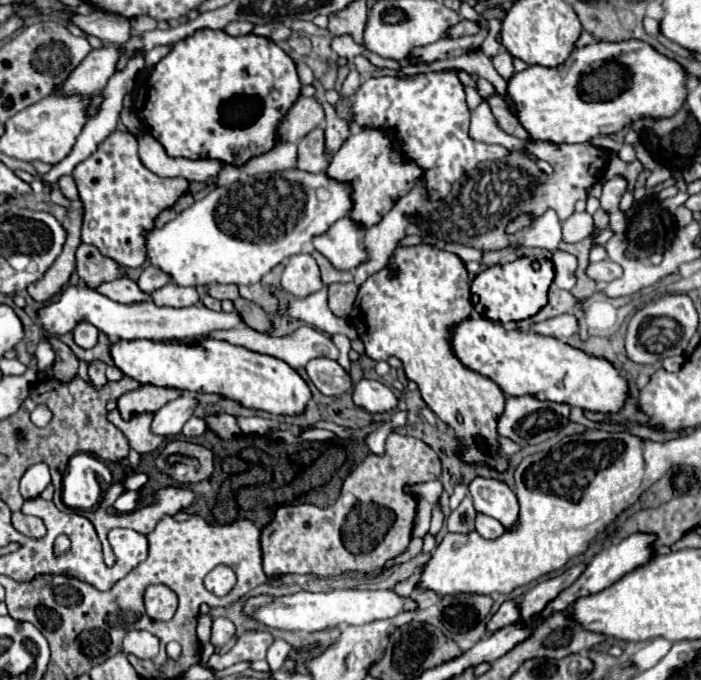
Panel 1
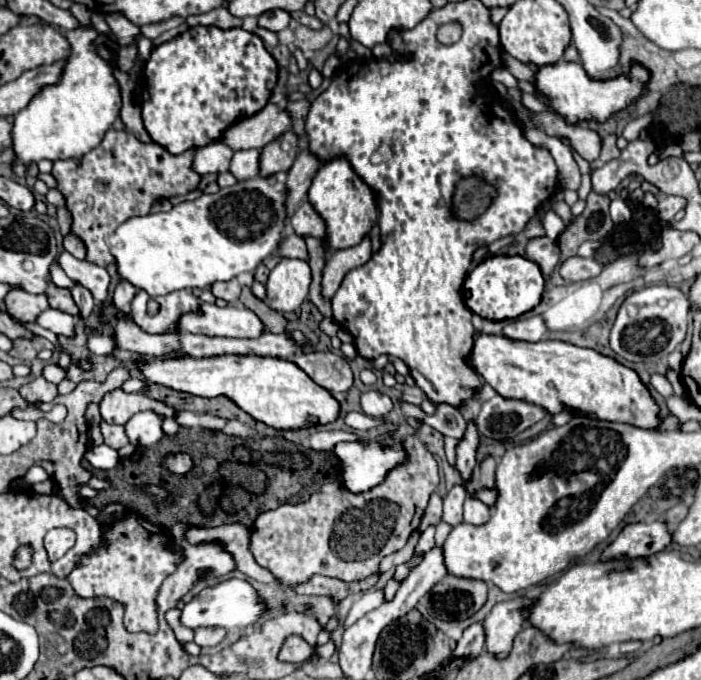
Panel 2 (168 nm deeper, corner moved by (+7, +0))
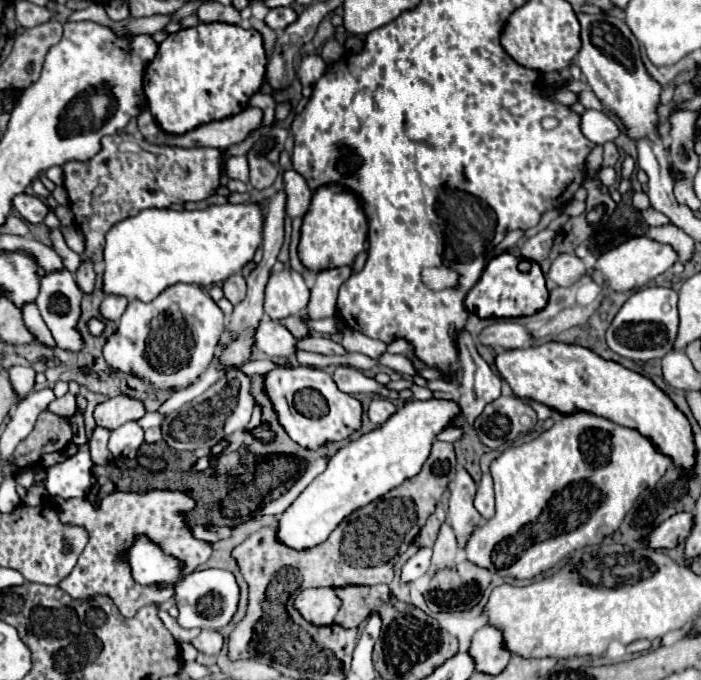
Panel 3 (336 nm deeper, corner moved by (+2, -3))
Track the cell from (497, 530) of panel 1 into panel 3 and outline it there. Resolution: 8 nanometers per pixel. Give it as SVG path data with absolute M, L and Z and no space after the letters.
M483 474L483 480L479 482L477 494L475 494L475 508L477 512L489 520L495 514L495 496L493 496L493 480L489 474Z

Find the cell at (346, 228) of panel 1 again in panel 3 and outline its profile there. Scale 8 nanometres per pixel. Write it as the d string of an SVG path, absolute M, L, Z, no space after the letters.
M295 170L285 172L285 190L287 190L287 216L303 218L311 204L311 188Z

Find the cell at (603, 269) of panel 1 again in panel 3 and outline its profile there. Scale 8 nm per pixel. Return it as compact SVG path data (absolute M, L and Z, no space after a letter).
M561 254L553 266L551 266L551 280L557 282L559 286L571 286L575 282L579 282L583 276L587 274L585 264L581 258L577 258L575 254Z

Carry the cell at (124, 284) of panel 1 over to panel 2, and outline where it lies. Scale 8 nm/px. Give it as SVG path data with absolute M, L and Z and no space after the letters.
M68 251L60 253L58 263L72 281L78 281L86 289L90 289L90 293L94 295L96 301L102 301L108 295L110 277L108 277L108 271L104 267L88 263L88 261L80 261L80 259L72 257Z

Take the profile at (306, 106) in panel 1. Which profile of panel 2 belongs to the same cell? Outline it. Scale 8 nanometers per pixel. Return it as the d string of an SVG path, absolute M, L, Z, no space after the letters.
M268 103L264 109L252 117L234 121L220 137L230 149L262 149L262 145L274 141L280 133L290 129L290 115L274 103Z

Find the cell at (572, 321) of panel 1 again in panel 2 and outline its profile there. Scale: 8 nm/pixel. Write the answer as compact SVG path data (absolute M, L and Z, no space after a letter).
M530 317L530 319L514 319L508 321L502 329L502 335L512 341L540 341L546 335L546 325L542 317Z

